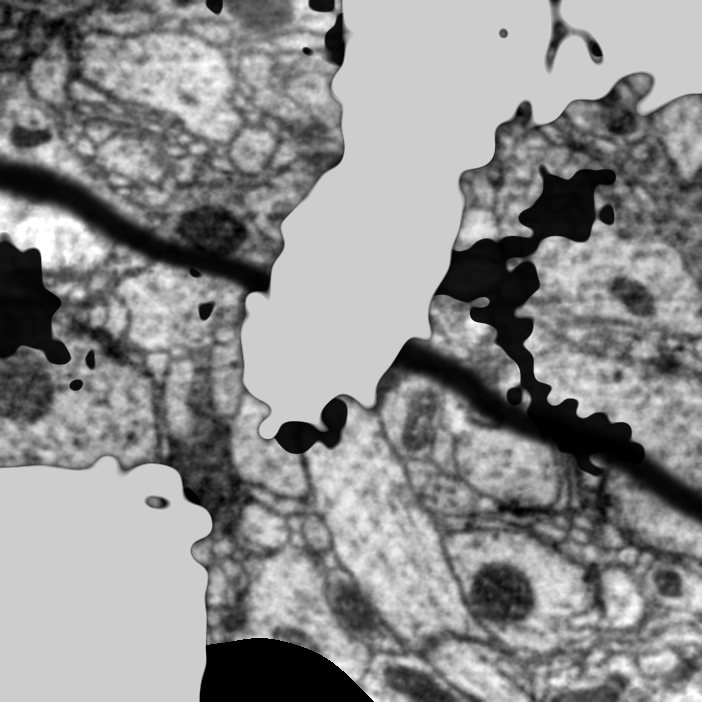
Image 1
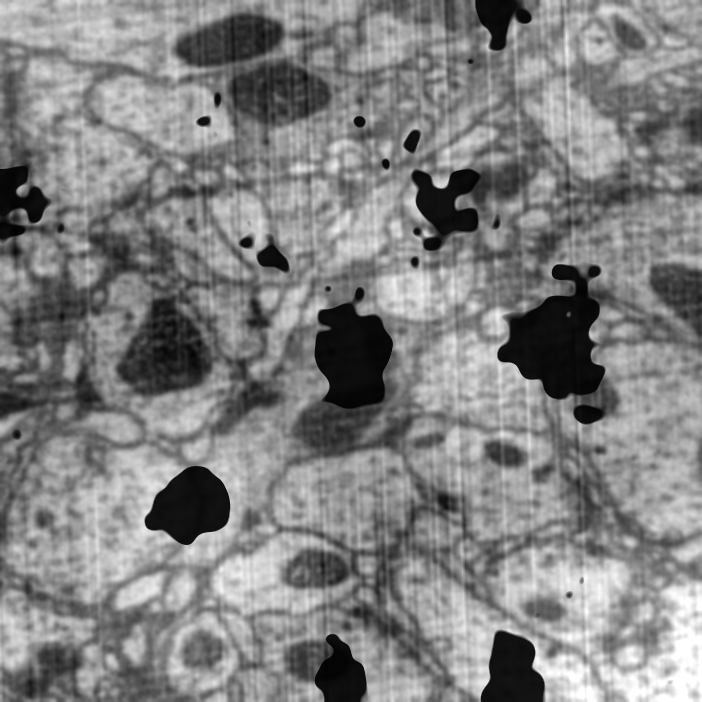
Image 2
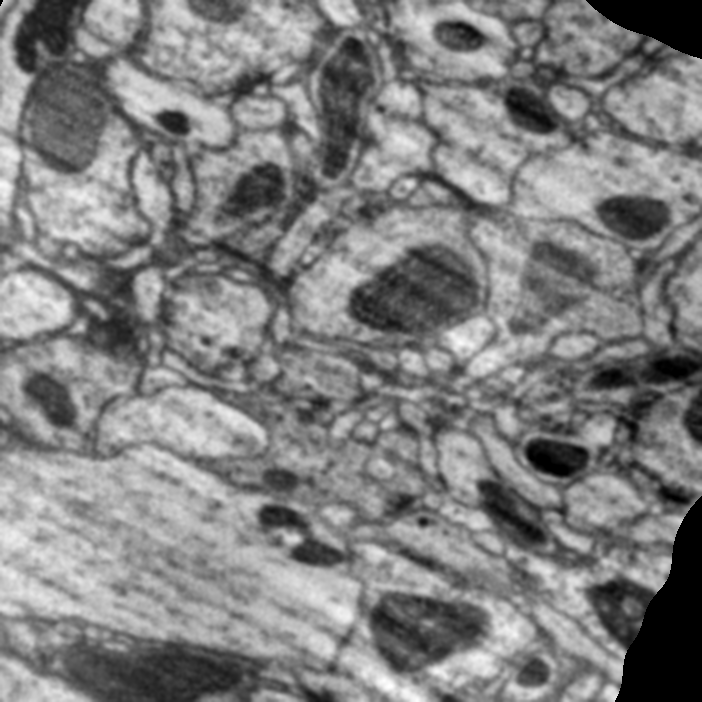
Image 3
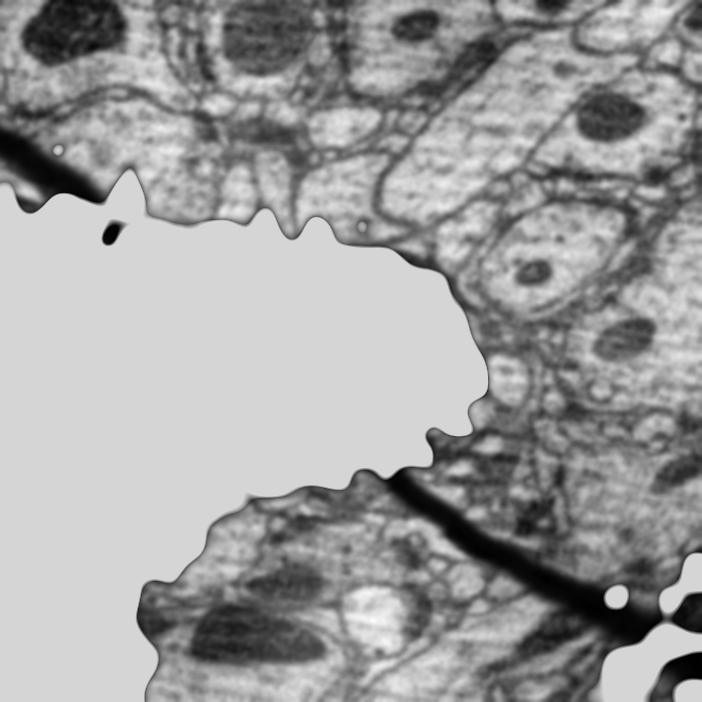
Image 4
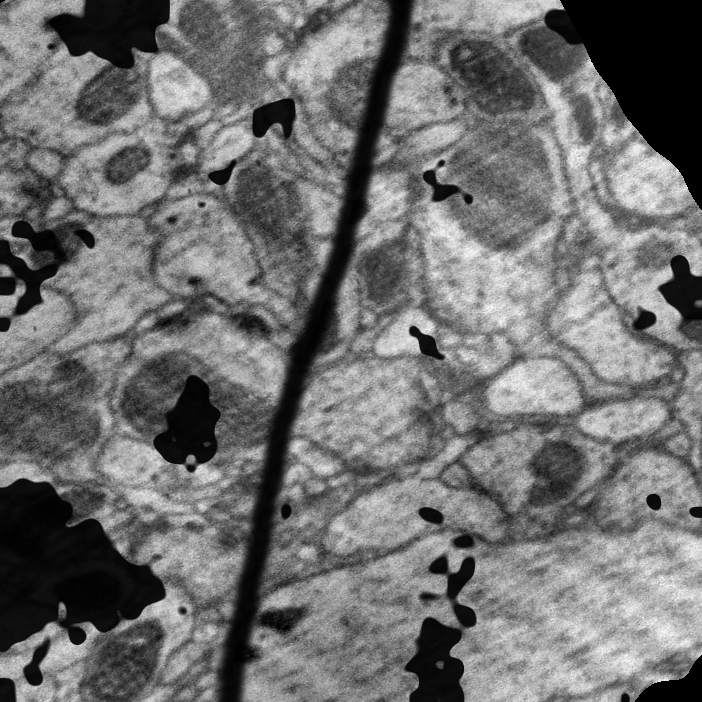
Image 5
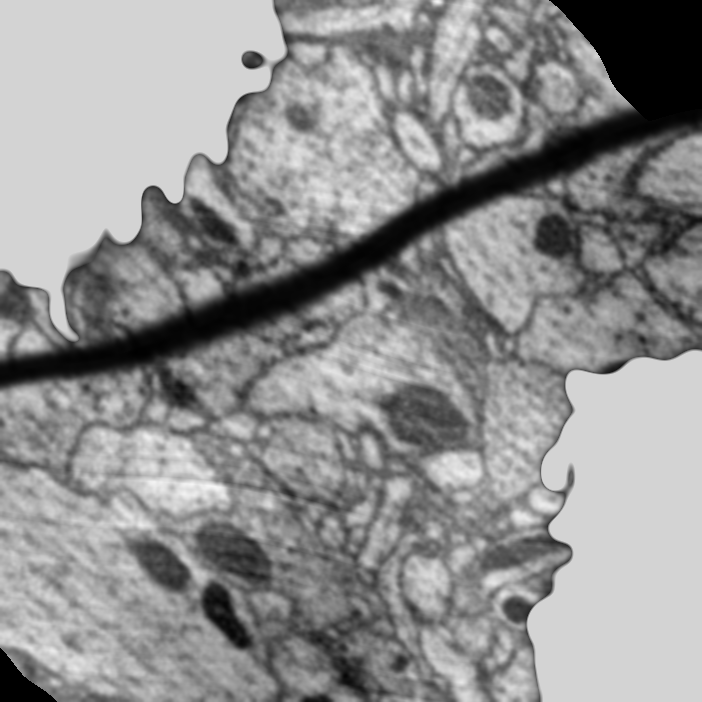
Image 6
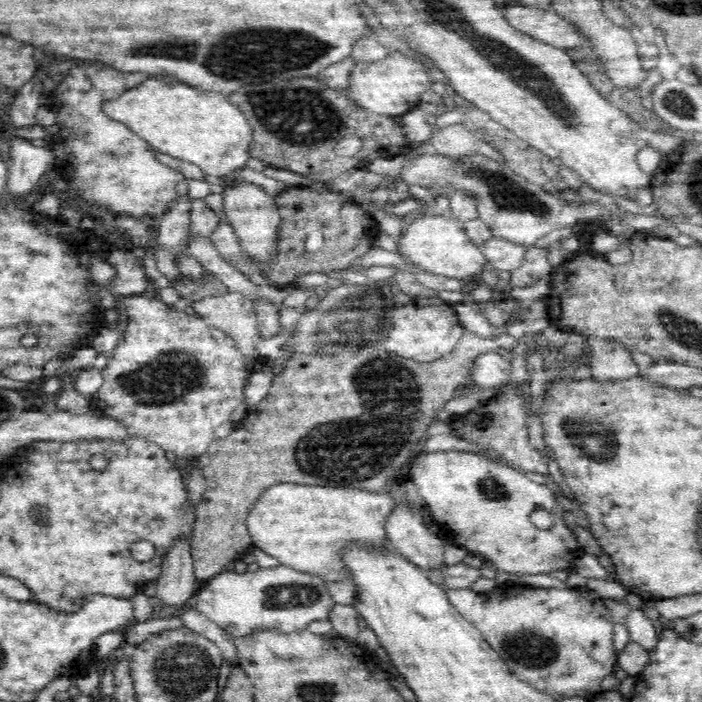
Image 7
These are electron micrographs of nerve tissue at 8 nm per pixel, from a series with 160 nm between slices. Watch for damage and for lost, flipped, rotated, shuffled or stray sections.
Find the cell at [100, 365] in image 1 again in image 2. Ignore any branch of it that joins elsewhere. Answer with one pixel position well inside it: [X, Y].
[74, 532]

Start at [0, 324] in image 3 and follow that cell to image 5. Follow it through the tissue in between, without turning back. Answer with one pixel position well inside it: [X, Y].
[546, 386]

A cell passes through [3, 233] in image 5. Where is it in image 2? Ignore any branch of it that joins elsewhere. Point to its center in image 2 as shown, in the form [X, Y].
[429, 531]

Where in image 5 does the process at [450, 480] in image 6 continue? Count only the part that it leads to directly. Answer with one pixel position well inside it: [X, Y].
[127, 461]

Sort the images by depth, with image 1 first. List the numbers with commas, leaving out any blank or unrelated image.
1, 4, 7, 2, 6, 3, 5

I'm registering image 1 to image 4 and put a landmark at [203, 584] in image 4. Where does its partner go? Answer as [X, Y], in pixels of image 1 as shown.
[215, 64]

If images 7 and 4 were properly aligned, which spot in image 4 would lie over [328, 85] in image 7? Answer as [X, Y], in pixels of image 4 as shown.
[343, 607]

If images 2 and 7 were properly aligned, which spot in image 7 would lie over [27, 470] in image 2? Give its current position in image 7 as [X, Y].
[32, 477]

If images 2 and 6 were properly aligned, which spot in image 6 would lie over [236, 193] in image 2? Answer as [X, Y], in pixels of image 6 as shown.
[229, 427]

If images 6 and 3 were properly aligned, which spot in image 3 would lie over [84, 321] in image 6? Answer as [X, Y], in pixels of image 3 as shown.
[32, 237]

